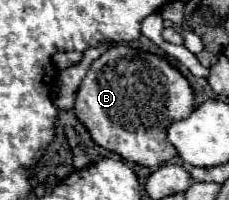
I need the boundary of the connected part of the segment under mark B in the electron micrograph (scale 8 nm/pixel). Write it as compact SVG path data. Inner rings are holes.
M110 46L92 62L76 92L74 110L96 144L120 154L128 162L158 168L176 156L166 130L170 124L190 116L194 94L188 80L166 60L130 46Z

